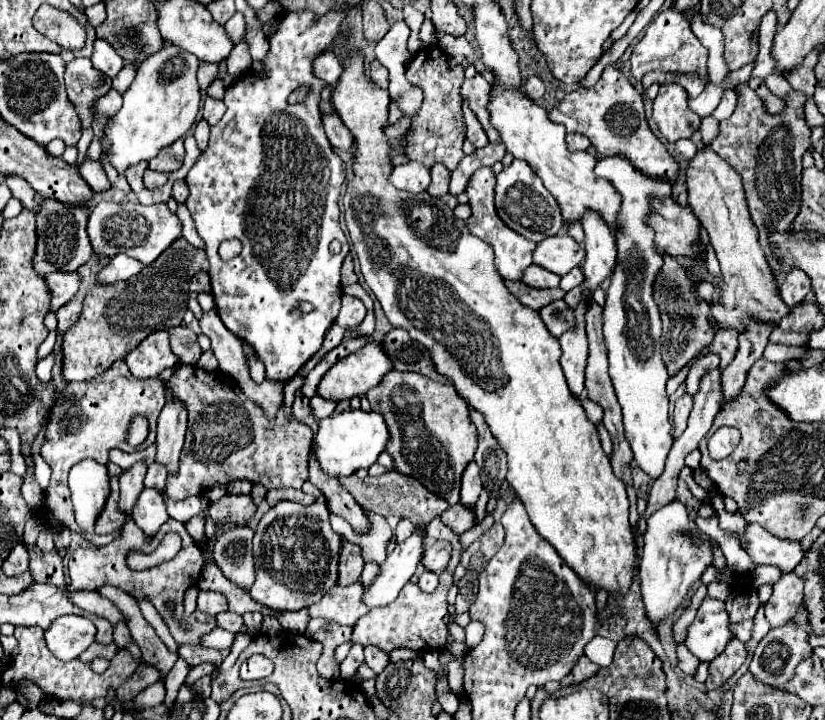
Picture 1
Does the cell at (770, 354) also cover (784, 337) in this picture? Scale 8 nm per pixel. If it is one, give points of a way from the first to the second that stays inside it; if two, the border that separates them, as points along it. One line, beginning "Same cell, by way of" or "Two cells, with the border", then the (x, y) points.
Two cells, with the border (769, 343), (785, 344), (788, 346), (808, 348)

